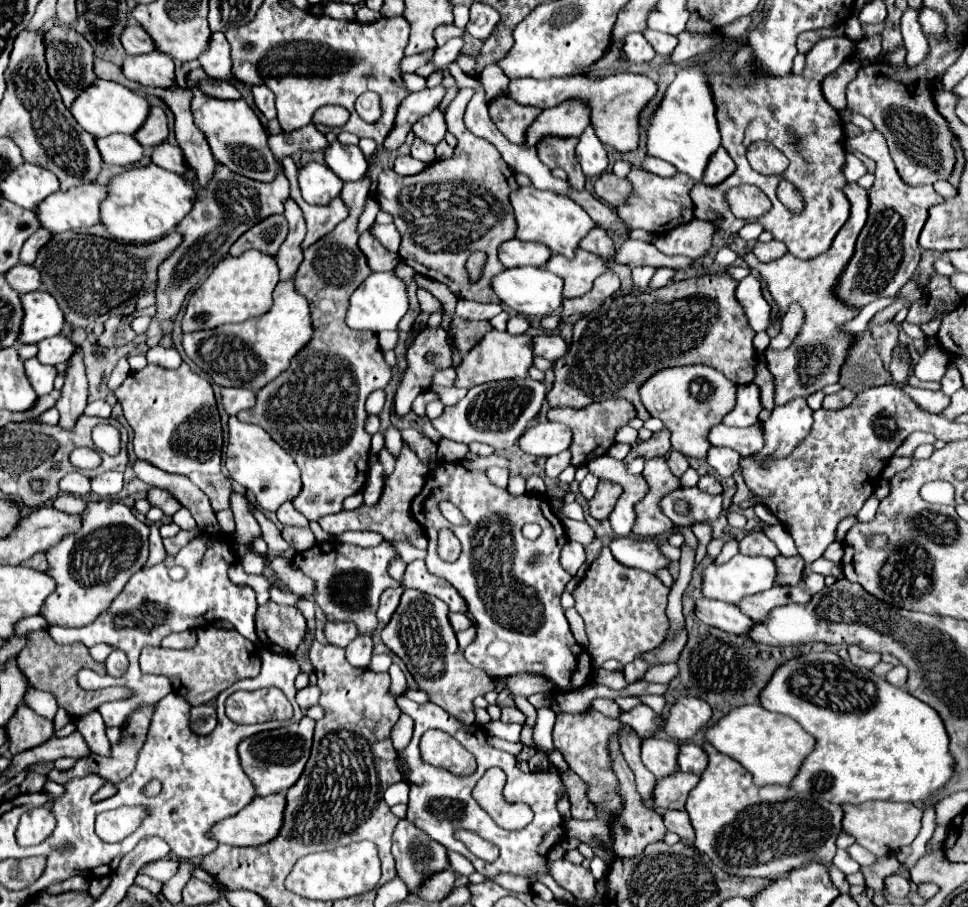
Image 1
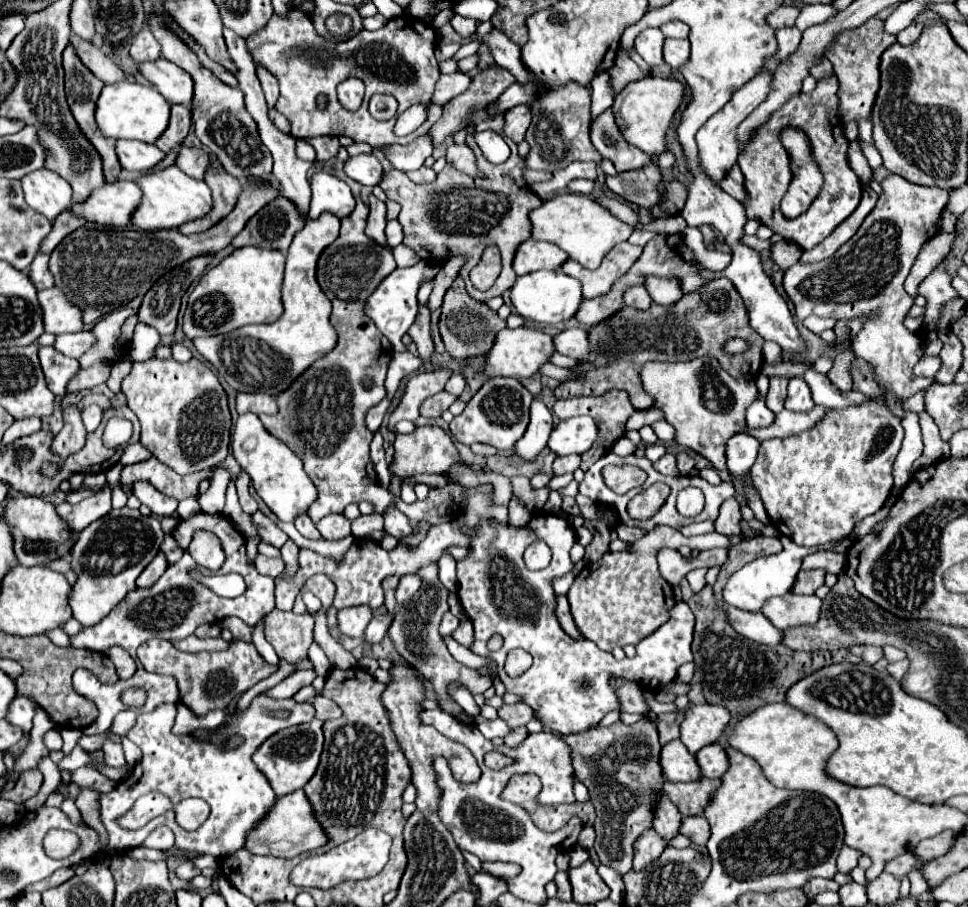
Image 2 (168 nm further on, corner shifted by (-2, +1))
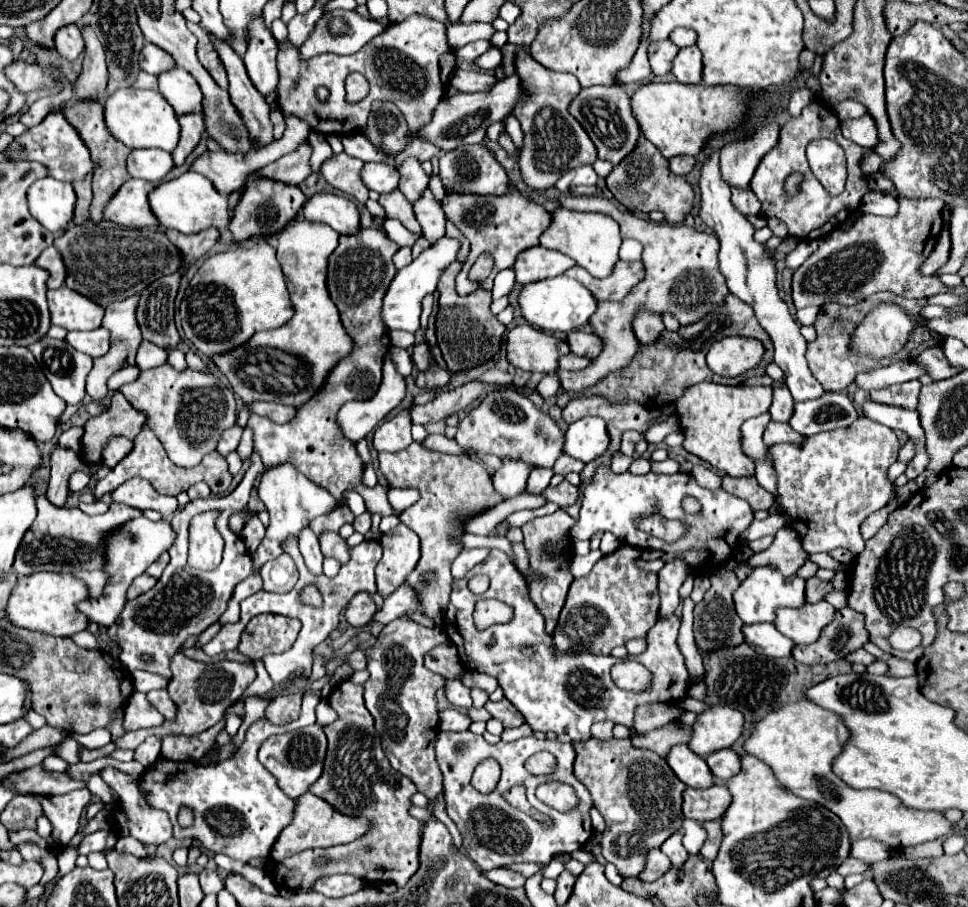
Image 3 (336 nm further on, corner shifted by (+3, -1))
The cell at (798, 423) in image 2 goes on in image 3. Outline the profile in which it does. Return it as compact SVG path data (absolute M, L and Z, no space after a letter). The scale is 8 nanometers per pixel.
M825 393L819 399L795 403L795 413L789 425L805 437L817 435L821 431L833 431L839 427L849 427L859 417L853 401L845 393Z

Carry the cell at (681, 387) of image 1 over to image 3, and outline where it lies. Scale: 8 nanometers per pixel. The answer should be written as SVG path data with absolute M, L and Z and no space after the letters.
M701 381L685 389L683 397L675 403L679 423L683 427L681 431L685 435L683 447L725 475L755 475L755 461L751 461L741 449L741 425L747 419L769 411L771 391L771 387L729 387L713 381Z

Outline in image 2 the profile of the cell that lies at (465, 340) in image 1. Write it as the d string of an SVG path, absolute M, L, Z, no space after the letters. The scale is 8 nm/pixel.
M456 277L452 287L444 295L444 305L442 305L442 315L440 315L440 335L446 345L446 351L458 361L466 357L486 355L494 343L496 333L504 327L506 323L494 311L490 311L484 303L472 299L464 289L464 281Z

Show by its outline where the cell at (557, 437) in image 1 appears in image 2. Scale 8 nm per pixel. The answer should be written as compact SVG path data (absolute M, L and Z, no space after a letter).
M572 417L560 421L550 433L548 449L556 455L572 455L584 453L592 447L596 439L596 425L590 417Z

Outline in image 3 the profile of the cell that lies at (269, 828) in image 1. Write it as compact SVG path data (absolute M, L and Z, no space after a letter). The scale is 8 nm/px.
M305 793L297 799L297 809L295 809L295 817L291 821L291 825L287 825L281 835L277 837L273 851L271 851L271 859L273 861L283 861L287 855L295 855L301 853L305 849L313 849L313 847L331 847L331 845L341 845L341 843L351 843L359 837L363 837L371 827L371 821L365 817L349 817L345 813L337 813L337 809L333 809L325 799L313 795L313 793Z

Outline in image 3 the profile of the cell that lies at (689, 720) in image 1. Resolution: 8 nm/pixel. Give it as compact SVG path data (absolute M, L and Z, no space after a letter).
M711 707L697 717L689 747L701 757L727 749L741 737L743 723L743 713L737 713L737 709Z

